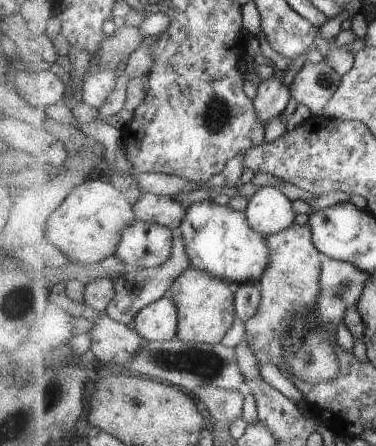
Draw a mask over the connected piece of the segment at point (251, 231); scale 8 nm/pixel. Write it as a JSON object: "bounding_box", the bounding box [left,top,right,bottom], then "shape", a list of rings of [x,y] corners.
{"bounding_box":[180,193,272,284],"shape":[[[205,193],[198,196],[198,201],[187,207],[186,217],[180,226],[192,266],[217,275],[219,278],[235,281],[237,284],[260,281],[264,272],[272,265],[272,250],[267,238],[252,227],[247,213],[235,210],[230,204],[225,206],[216,204],[214,201],[211,202],[211,199],[212,197]]]}

